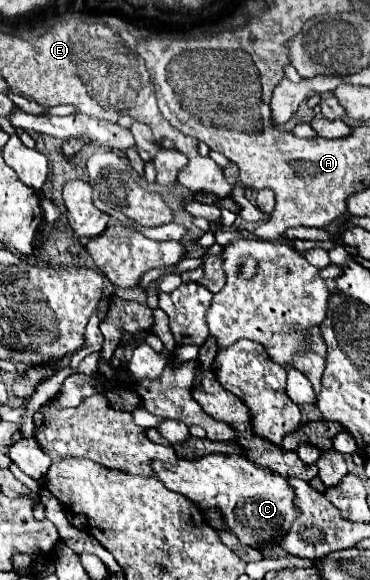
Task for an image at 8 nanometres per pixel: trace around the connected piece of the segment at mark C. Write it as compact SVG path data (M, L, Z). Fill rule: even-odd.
M204 454L194 460L180 458L174 464L150 460L150 466L156 478L160 478L168 490L190 498L200 508L220 508L228 530L234 532L242 544L268 548L280 540L284 532L288 532L292 518L296 518L296 508L292 506L294 496L286 478L256 468L256 464L252 464L246 456Z

